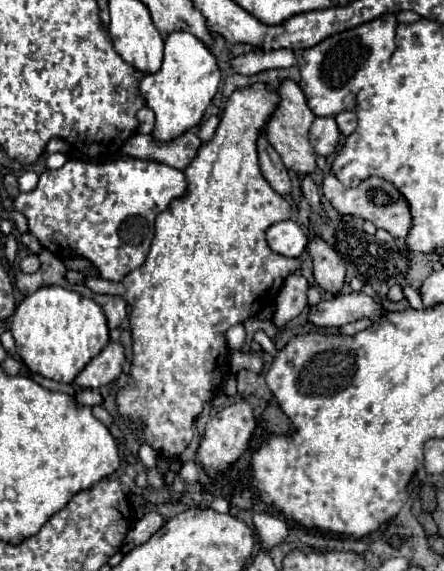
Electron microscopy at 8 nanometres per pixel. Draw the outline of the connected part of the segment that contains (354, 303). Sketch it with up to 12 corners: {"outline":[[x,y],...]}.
{"outline":[[366,293],[338,295],[310,307],[318,327],[342,327],[386,313]]}

